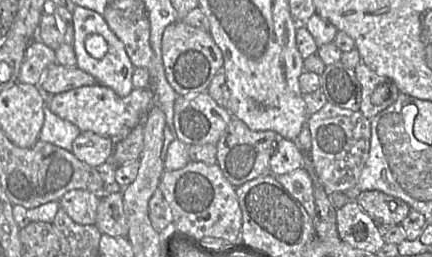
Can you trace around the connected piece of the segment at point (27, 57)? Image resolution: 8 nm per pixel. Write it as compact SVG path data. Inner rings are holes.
M36 37L28 44L25 50L18 81L39 86L47 69L55 63L54 50Z

